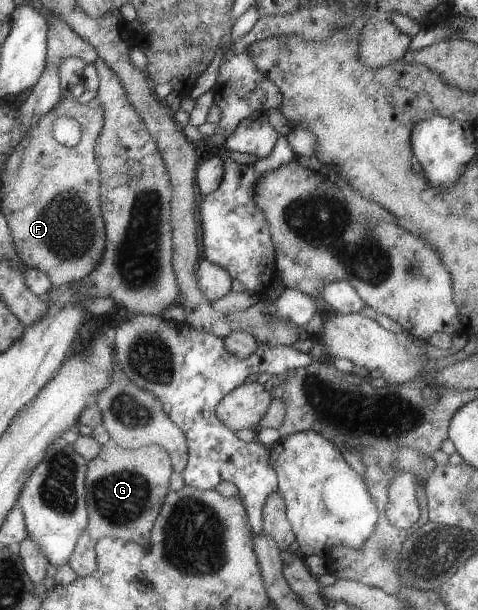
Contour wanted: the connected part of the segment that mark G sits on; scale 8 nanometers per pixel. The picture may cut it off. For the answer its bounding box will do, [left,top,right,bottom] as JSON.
[67,445,174,577]

